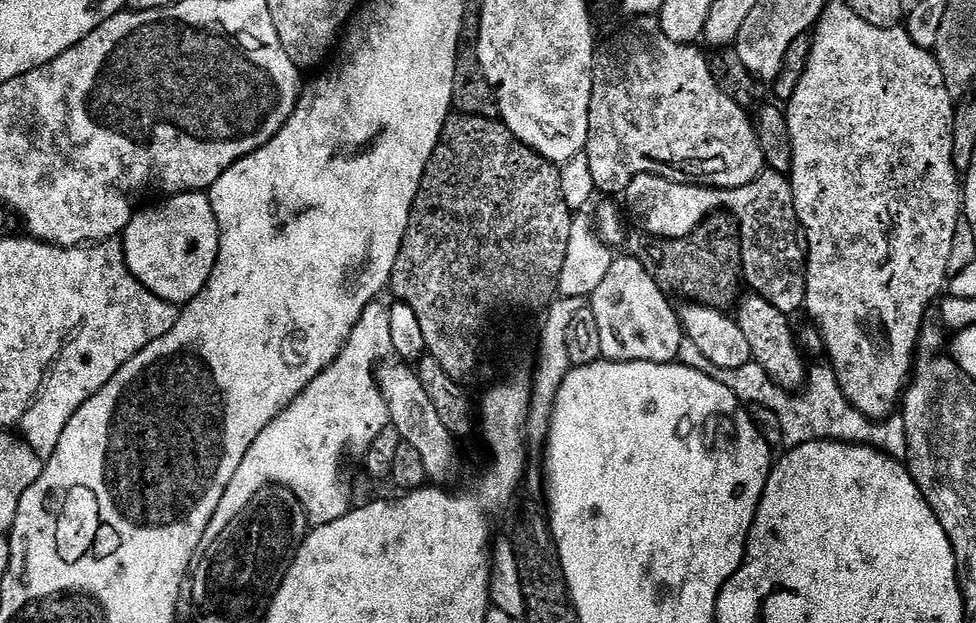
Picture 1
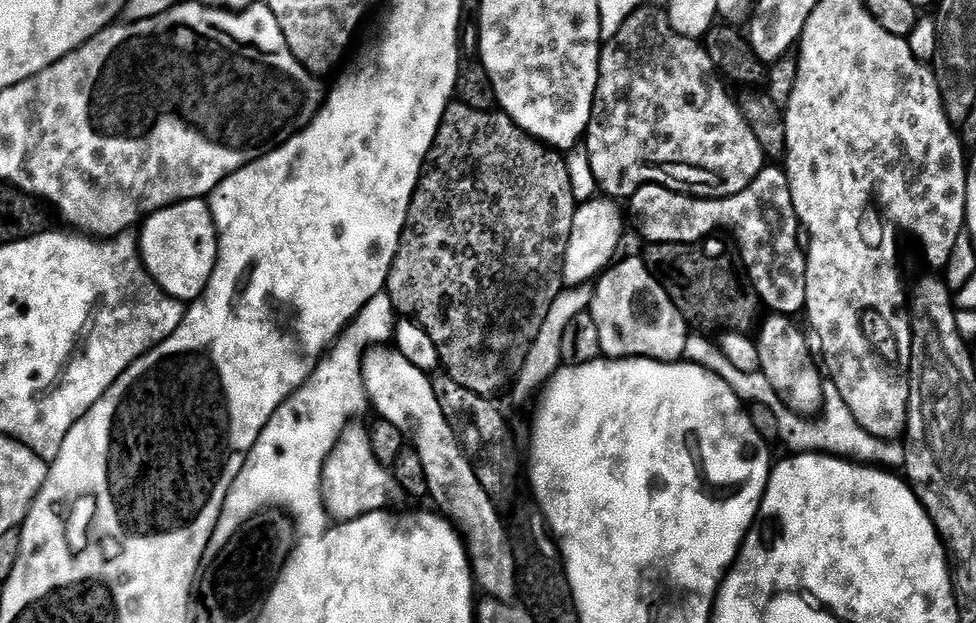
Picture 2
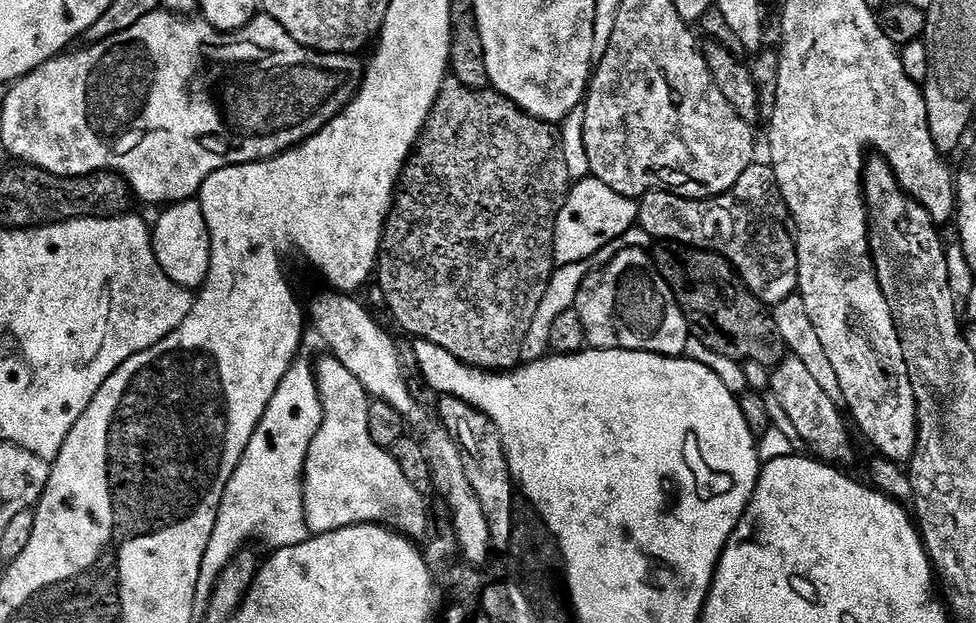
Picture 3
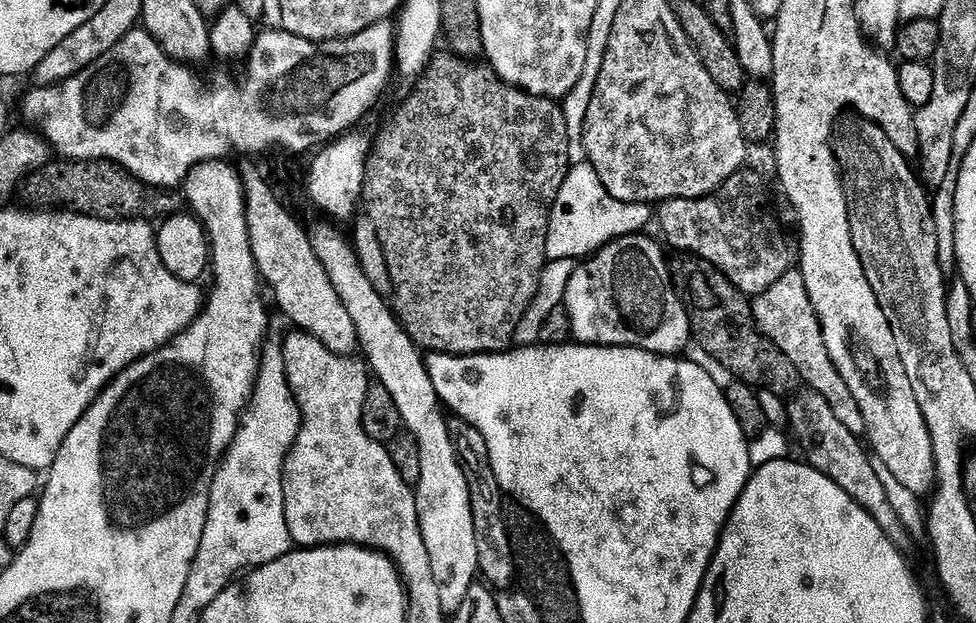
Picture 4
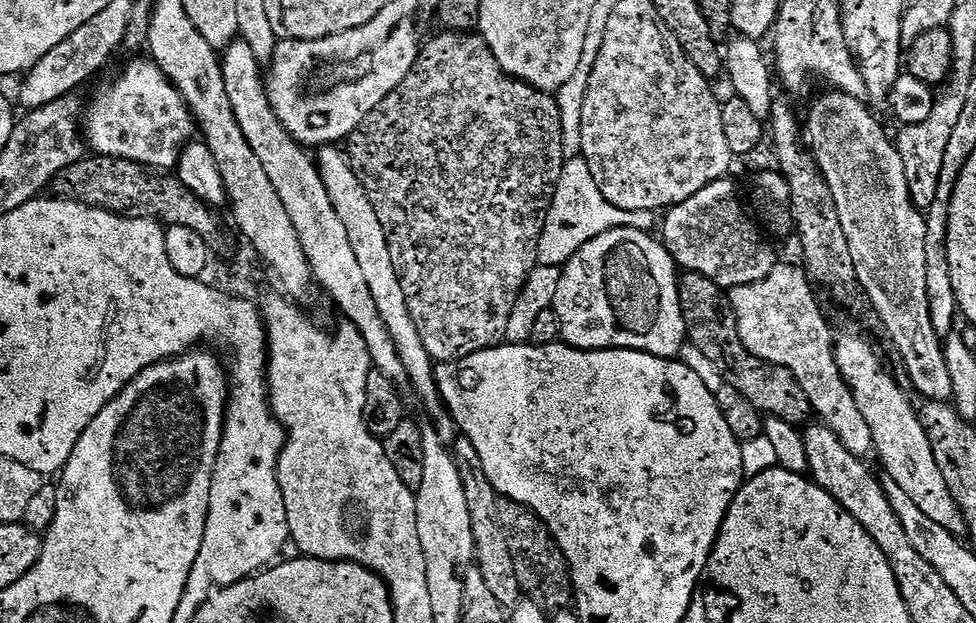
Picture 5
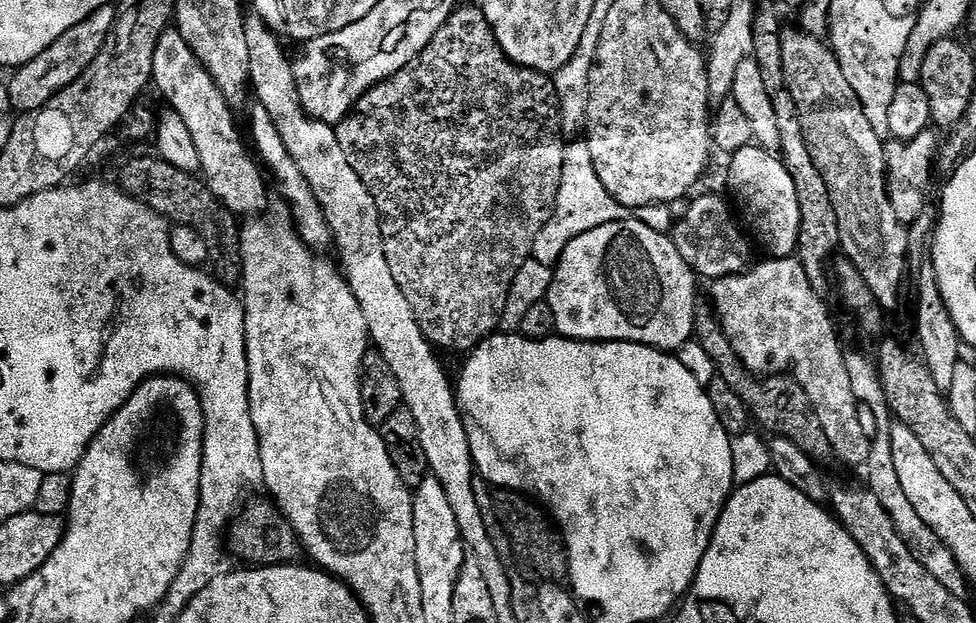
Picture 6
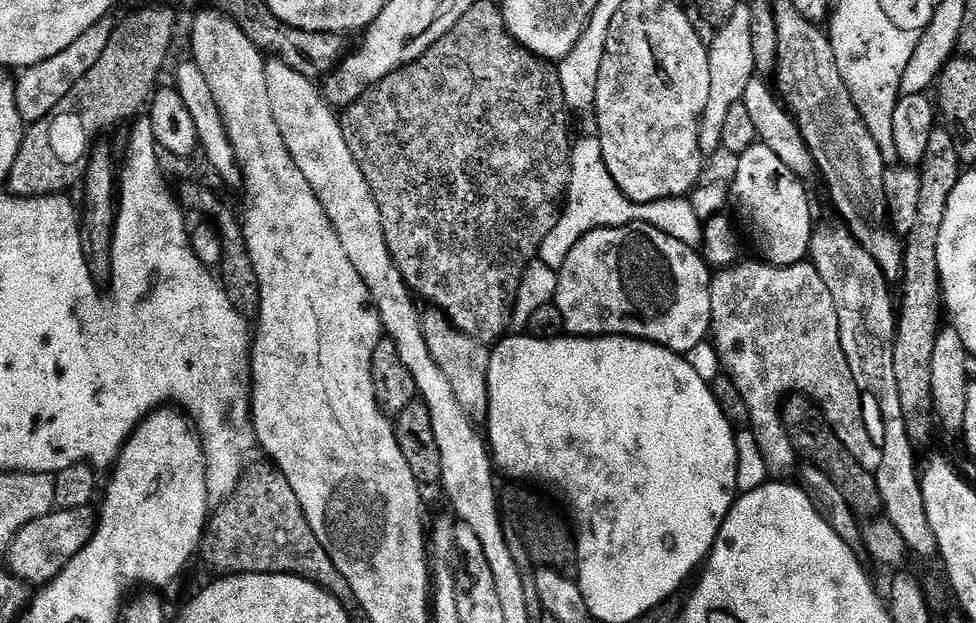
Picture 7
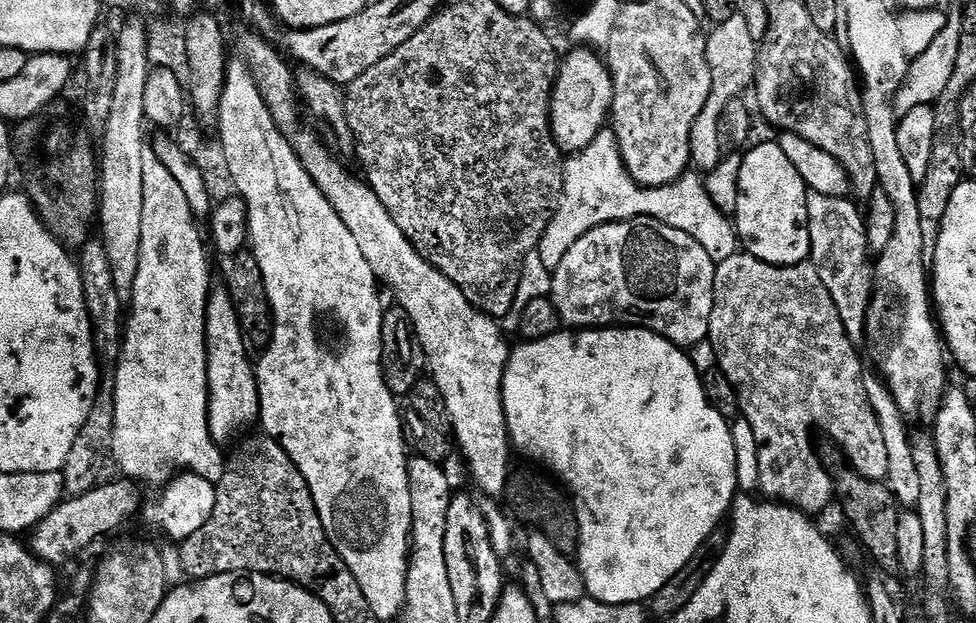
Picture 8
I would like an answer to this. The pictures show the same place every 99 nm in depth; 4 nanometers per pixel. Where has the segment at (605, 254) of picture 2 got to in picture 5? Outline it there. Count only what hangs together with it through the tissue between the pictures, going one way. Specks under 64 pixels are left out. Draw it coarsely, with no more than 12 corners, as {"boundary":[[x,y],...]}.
{"boundary":[[589,157],[565,162],[539,263],[560,268],[615,228],[657,227],[620,208]]}

